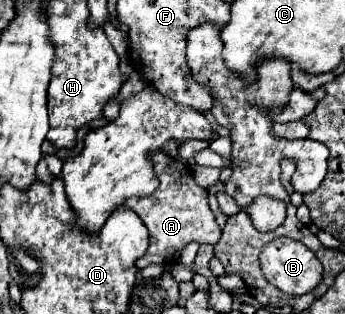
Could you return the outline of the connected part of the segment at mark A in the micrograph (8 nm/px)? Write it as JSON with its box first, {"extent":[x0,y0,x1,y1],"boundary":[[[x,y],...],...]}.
{"extent":[124,151,222,265],"boundary":[[[152,151],[150,161],[154,165],[154,173],[160,181],[158,189],[154,191],[152,197],[130,198],[124,203],[128,209],[132,209],[142,223],[148,227],[150,231],[150,247],[144,255],[146,265],[150,263],[176,263],[180,259],[182,249],[196,241],[196,243],[208,243],[208,245],[216,245],[220,241],[222,229],[216,223],[214,213],[208,207],[208,191],[204,187],[200,187],[190,169],[186,165],[182,165],[178,159],[174,161],[172,157],[168,157],[162,151]]]}

